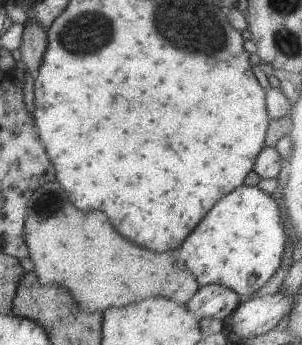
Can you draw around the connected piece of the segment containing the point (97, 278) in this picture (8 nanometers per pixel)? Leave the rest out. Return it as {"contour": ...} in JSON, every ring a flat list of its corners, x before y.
{"contour":[[57,182,41,184,25,208,23,238,36,277,41,284,55,282,65,286,85,310,133,304,147,296,165,296,177,300,177,304,186,304,200,287,183,266,177,250,149,252,137,248,111,228,103,212,75,208]]}

